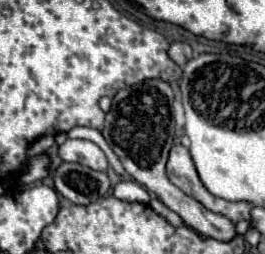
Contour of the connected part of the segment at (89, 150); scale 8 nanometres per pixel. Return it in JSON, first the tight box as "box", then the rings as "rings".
{"box":[59,139,107,171],"rings":[[[67,139],[59,147],[59,157],[63,161],[73,161],[73,163],[91,167],[95,171],[105,171],[107,169],[105,153],[95,143],[85,141],[85,139]]]}

